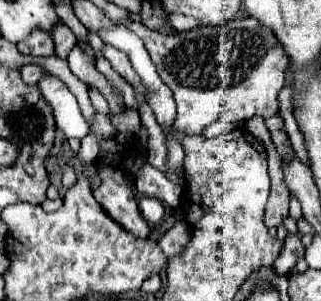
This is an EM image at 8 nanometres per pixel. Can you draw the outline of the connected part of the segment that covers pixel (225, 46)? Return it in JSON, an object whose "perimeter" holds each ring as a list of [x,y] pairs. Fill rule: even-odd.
{"perimeter":[[[237,17],[225,25],[201,25],[191,31],[175,33],[173,37],[165,37],[157,31],[147,29],[139,21],[123,21],[135,35],[141,37],[145,49],[149,51],[159,77],[163,83],[173,91],[177,103],[177,117],[175,127],[183,133],[199,135],[209,123],[229,121],[229,123],[243,123],[249,117],[273,117],[279,113],[279,91],[287,85],[287,71],[289,71],[289,57],[281,49],[277,37],[273,37],[271,29],[265,29],[255,17]]]}

